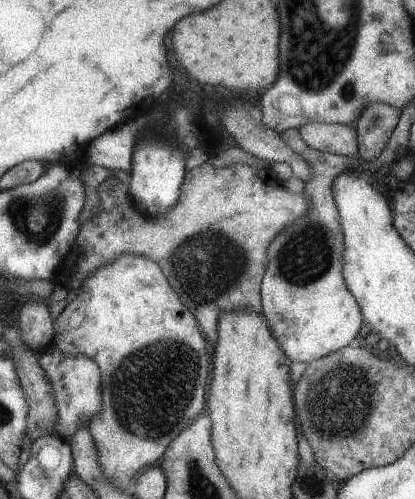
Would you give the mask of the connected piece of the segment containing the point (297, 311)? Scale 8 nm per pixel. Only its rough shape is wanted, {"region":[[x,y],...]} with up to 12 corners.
{"region":[[280,136],[311,168],[309,209],[265,251],[261,311],[308,363],[363,323],[345,285],[332,179],[347,156]]}

